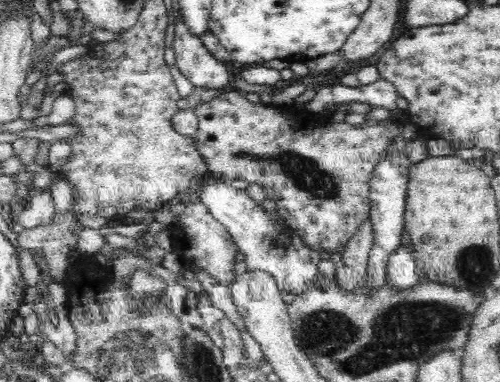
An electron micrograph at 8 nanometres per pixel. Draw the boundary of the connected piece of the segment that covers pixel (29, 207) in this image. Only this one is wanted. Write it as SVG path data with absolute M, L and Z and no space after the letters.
M41 189L30 193L24 202L24 209L17 220L23 229L31 229L32 226L43 225L50 222L55 215L53 200L49 189Z

